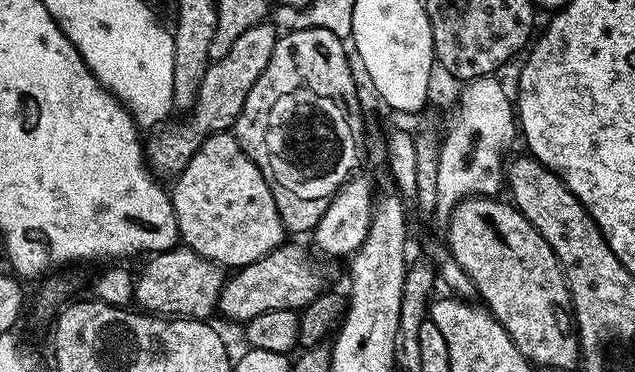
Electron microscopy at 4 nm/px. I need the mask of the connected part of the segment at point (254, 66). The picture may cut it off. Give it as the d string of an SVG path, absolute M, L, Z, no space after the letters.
M259 22L251 29L247 29L247 33L243 33L243 37L239 37L239 41L235 41L235 45L227 49L222 59L210 62L207 77L203 77L203 85L199 89L195 105L192 111L188 112L189 123L170 122L156 132L158 135L150 143L148 140L147 163L158 176L180 175L208 135L228 132L236 124L239 113L247 101L247 93L251 93L251 85L255 85L259 77L263 77L263 69L267 69L267 61L271 61L271 53L275 53L278 38L272 22Z

